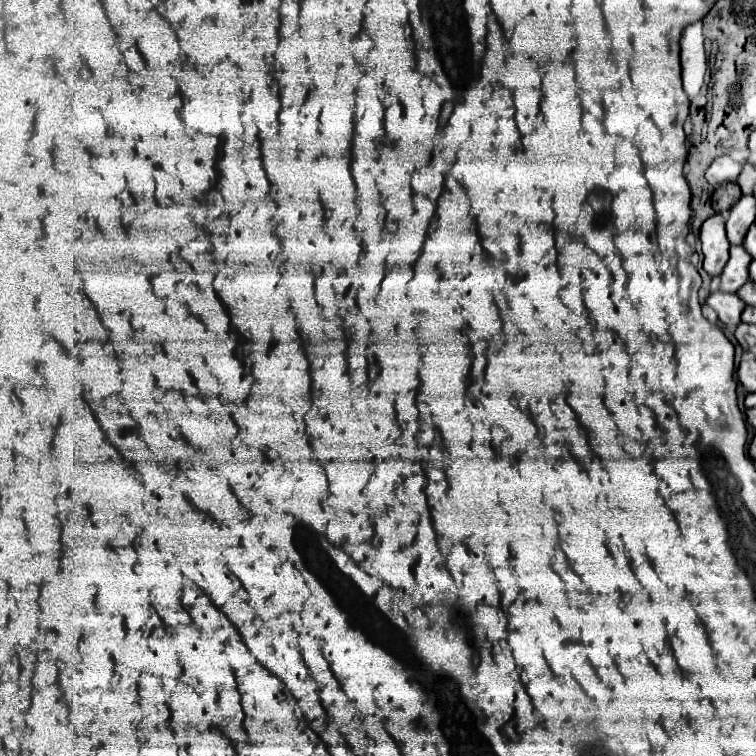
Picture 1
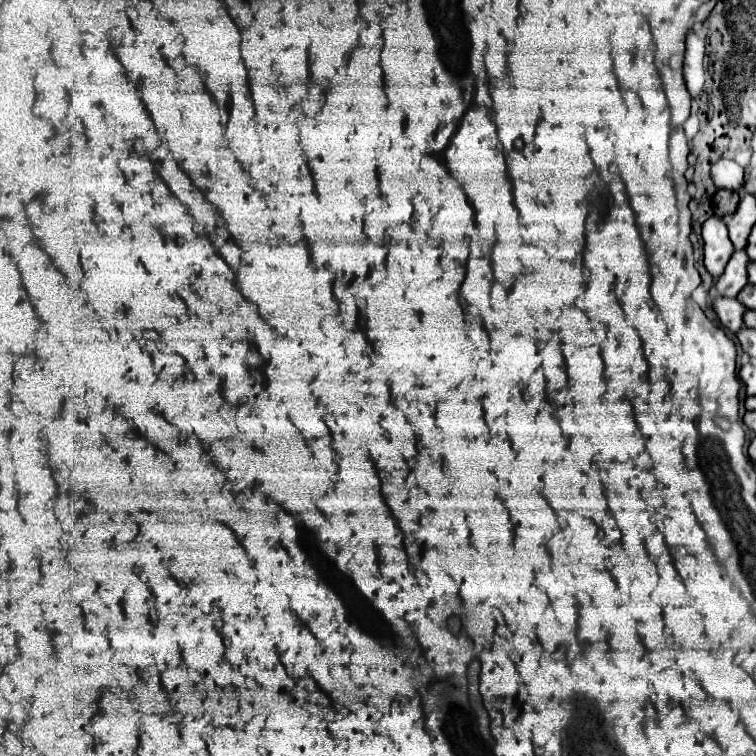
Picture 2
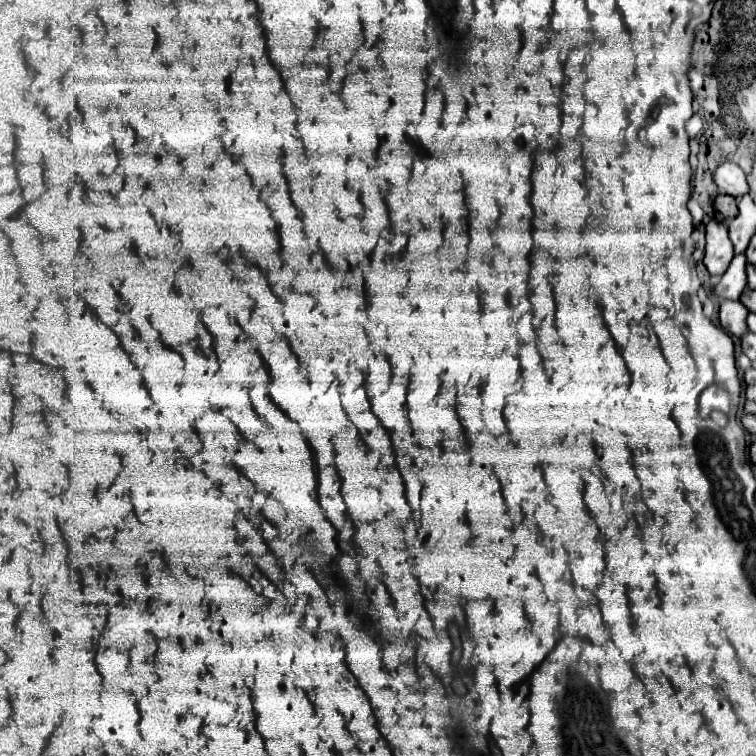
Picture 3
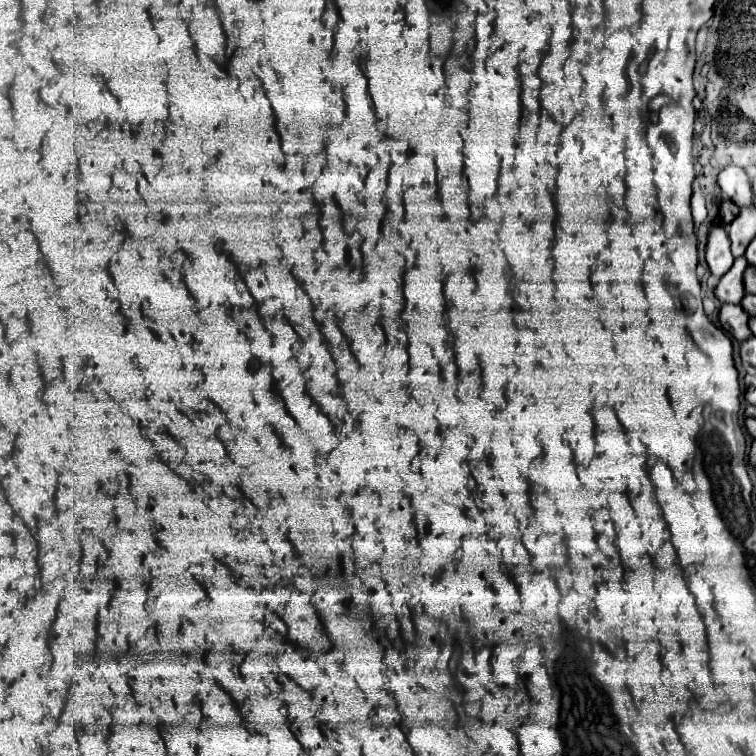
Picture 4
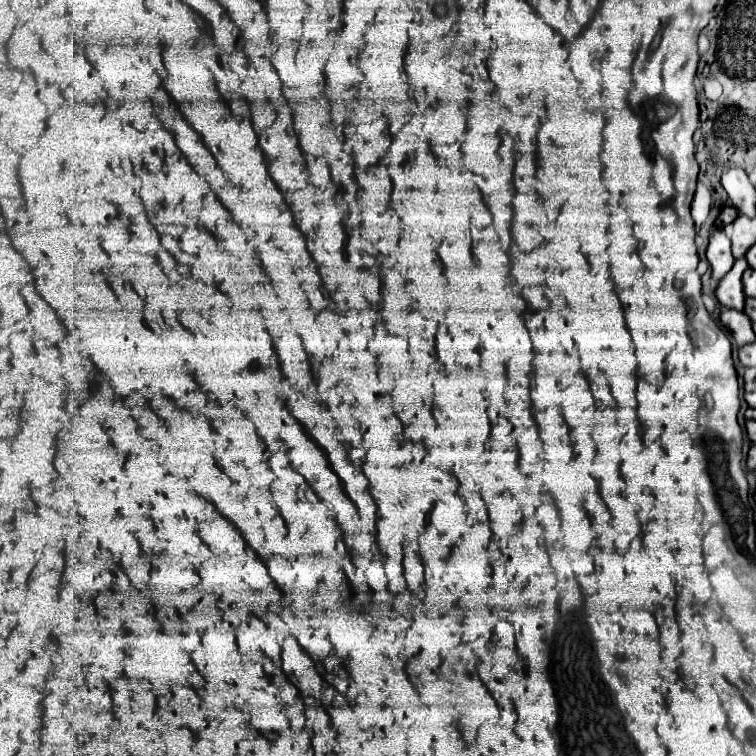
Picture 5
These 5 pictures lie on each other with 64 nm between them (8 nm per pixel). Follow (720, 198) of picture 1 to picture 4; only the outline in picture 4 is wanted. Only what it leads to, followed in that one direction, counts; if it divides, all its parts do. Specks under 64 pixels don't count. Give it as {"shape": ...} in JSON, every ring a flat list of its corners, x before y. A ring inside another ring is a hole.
{"shape":[[724,200,722,202,722,206,720,206,720,222,722,224,728,224,728,222,732,222,736,216,738,216,738,206,736,204,732,204,730,200]]}

